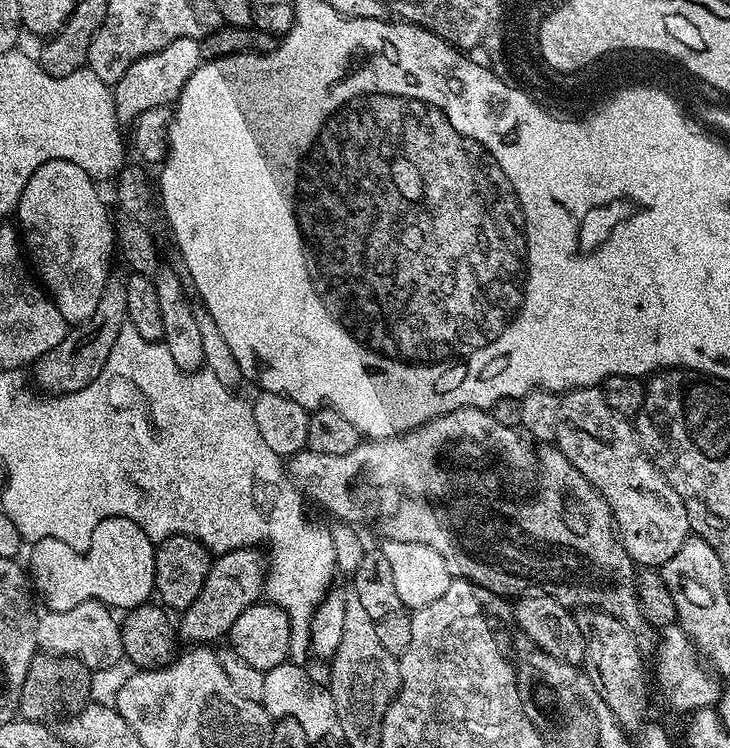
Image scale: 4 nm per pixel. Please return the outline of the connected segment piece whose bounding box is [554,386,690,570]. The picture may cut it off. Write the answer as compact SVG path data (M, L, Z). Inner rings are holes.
M599 387L570 388L560 396L558 434L554 444L600 491L612 511L612 523L616 525L620 543L633 562L656 570L682 550L690 535L682 498L678 498L666 477L644 453L633 421L610 410Z

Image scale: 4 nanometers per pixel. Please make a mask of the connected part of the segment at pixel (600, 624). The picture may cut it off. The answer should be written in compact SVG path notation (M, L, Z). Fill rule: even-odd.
M582 608L575 613L578 630L582 630L586 642L586 654L582 670L590 678L594 690L610 706L614 718L625 730L639 730L644 727L648 712L645 703L648 692L644 682L644 660L640 648L631 636L629 625L618 618L598 611L597 608Z

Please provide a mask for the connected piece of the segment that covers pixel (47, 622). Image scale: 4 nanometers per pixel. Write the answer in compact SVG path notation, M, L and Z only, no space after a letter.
M101 600L84 601L72 610L45 611L36 622L36 647L44 654L72 656L89 670L112 668L124 660L120 620L112 615L113 609Z

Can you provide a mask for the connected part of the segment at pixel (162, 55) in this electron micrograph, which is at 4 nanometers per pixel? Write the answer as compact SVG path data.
M178 38L170 46L162 46L154 54L146 54L122 74L114 86L116 97L116 117L121 125L128 126L135 122L146 110L175 105L180 91L190 82L190 74L198 70L202 63L200 41L194 38Z

